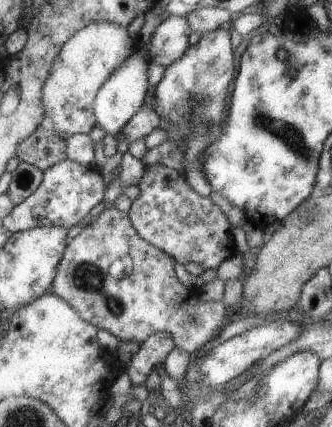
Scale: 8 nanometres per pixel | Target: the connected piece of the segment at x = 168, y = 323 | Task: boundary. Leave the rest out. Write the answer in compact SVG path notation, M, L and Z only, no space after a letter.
M116 207L105 208L81 232L71 238L63 252L57 273L53 278L52 292L69 302L75 311L88 324L95 328L106 330L121 341L133 341L143 344L153 332L167 332L175 342L175 348L184 351L190 359L205 356L207 349L243 306L243 280L237 278L226 282L226 290L220 300L202 301L197 297L198 292L183 286L179 282L174 264L165 252L148 244L133 228L128 212L122 212Z

